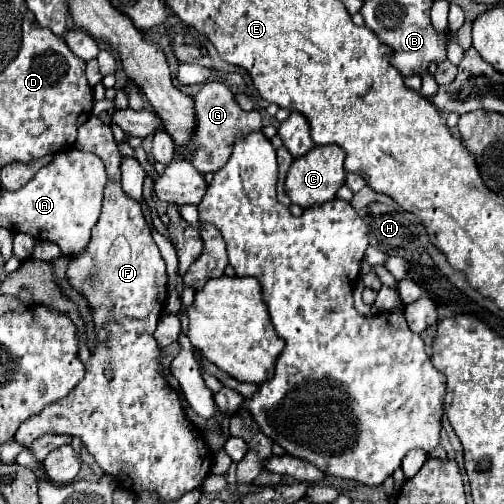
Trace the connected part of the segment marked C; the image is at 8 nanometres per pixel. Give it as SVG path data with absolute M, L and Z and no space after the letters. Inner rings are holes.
M337 145L313 147L309 153L305 153L303 157L293 161L293 165L291 165L289 173L287 173L287 179L285 179L285 193L291 197L293 203L301 205L303 209L309 209L313 205L335 199L337 189L345 181L343 161L345 161L345 151L341 147L337 147Z

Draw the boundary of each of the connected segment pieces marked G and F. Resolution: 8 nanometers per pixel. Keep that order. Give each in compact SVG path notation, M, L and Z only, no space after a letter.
M205 83L203 89L195 95L195 111L197 111L197 129L195 137L189 143L189 147L181 149L181 159L187 159L195 165L199 173L213 173L215 169L221 169L227 163L227 157L231 157L231 149L235 145L237 135L247 135L249 131L261 129L261 115L257 111L243 111L233 93L223 83Z
M91 117L87 123L79 127L79 137L75 141L75 147L79 151L93 151L101 157L101 161L107 167L107 187L103 197L103 209L99 215L97 225L93 227L89 245L77 253L77 257L67 257L67 281L71 287L81 293L93 315L93 323L97 327L97 343L95 351L85 363L85 377L81 383L69 393L69 397L63 397L61 401L53 405L45 405L41 413L29 417L21 429L17 429L15 439L29 447L37 437L45 433L63 433L71 437L79 437L83 445L93 451L99 467L109 473L119 487L133 489L133 493L149 491L157 495L159 501L173 501L181 495L193 491L205 475L209 475L213 465L213 455L209 457L209 447L201 439L199 429L187 421L187 415L179 403L177 393L169 387L165 377L157 371L159 369L159 345L153 337L155 327L161 319L161 311L165 309L167 299L167 275L165 275L165 261L151 239L151 229L143 217L143 211L137 201L125 197L121 189L121 153L117 149L117 143L113 139L113 131L109 125L105 125L99 117Z

